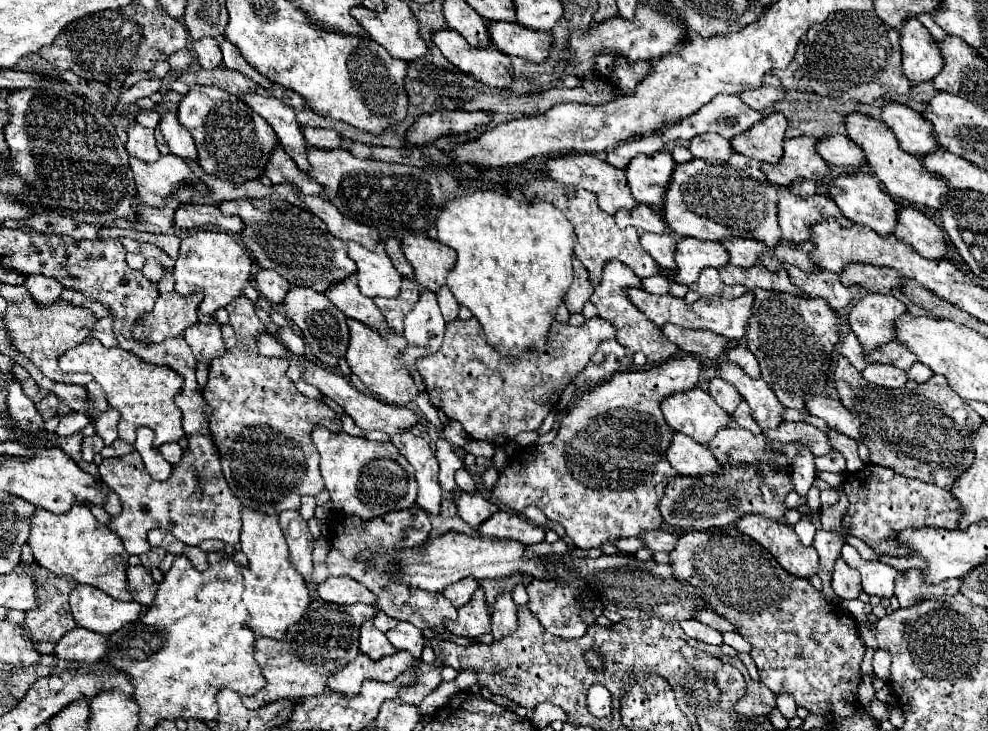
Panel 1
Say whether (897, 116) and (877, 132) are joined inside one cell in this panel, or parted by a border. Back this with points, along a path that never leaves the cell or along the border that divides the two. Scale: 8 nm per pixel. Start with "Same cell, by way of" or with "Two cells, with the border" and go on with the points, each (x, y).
Two cells, with the border (879, 119), (893, 131), (903, 150), (906, 150), (913, 156), (920, 157)

